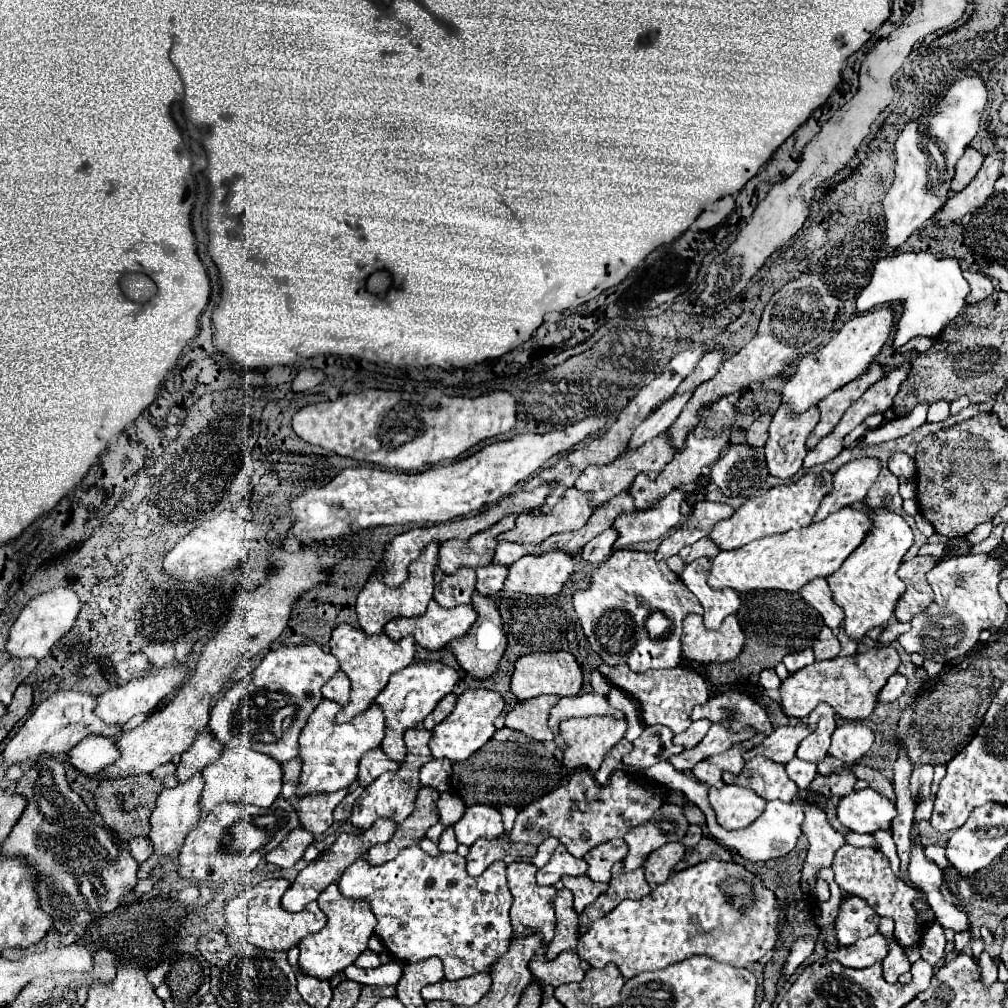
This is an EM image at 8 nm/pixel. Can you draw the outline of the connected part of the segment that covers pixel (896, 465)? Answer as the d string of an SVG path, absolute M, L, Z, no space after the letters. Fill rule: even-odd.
M895 453L895 455L891 457L891 461L889 461L889 471L891 471L893 475L897 475L897 477L903 477L903 479L907 479L907 481L913 481L917 467L915 467L913 457L909 457L909 455L905 455L905 453Z

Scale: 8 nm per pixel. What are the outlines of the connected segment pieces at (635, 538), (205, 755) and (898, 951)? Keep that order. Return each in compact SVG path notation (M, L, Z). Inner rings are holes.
M675 489L645 511L633 511L633 513L619 515L619 519L615 519L613 523L615 529L619 531L615 549L629 547L639 541L659 539L661 535L677 527L681 521L679 505L683 499L685 499L685 493L681 489Z
M207 727L199 731L191 747L185 753L181 753L181 763L177 765L177 779L187 781L191 775L207 767L211 761L215 761L221 749L223 745L219 745L219 741L211 735L211 731L207 731Z
M894 940L891 941L889 953L881 965L883 965L883 977L887 983L897 983L897 977L901 973L909 971L909 967L911 967L907 955L903 953L903 949Z

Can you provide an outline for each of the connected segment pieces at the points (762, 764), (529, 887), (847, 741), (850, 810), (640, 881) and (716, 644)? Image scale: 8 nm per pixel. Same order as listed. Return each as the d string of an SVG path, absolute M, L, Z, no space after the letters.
M755 757L745 763L743 771L739 775L723 773L723 781L731 785L741 785L751 791L755 791L765 801L779 799L783 803L791 803L797 795L795 783L785 773L785 765L779 765L765 757Z
M509 863L507 865L507 881L513 895L511 905L511 923L513 923L513 935L519 937L523 931L527 933L543 933L545 941L553 939L555 929L555 907L551 907L551 899L557 895L557 889L553 885L543 887L535 879L537 867L531 863Z
M845 723L833 731L829 755L843 763L859 761L873 745L873 731L861 723Z
M873 789L853 791L837 803L839 821L857 833L873 833L889 829L895 817L895 805Z
M617 863L613 867L613 879L609 881L609 889L595 903L591 903L591 907L585 907L585 911L579 915L581 923L589 927L595 919L601 919L611 909L615 909L623 899L641 899L649 891L651 887L645 881L643 869L625 871L623 863Z
M687 615L683 621L681 643L683 655L687 659L701 663L723 663L735 659L741 653L745 645L745 633L735 615L729 615L715 631L707 631L703 627L701 615Z

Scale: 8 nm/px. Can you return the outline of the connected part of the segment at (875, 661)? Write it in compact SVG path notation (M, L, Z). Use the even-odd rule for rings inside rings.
M873 647L865 653L857 653L851 657L815 661L813 665L799 669L783 681L779 689L783 711L789 717L805 719L819 703L829 703L843 719L863 721L877 709L879 691L885 687L887 679L897 671L897 667L899 653L895 647Z

